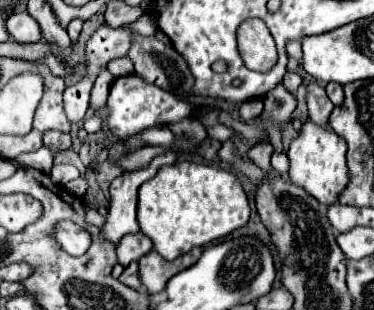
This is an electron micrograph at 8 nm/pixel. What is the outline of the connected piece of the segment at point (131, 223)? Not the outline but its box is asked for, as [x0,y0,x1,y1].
[101,153,177,243]

